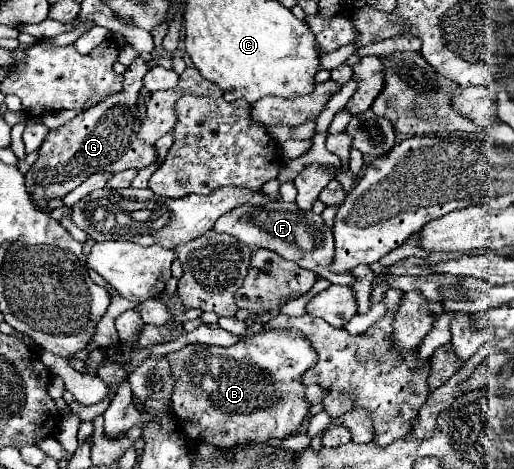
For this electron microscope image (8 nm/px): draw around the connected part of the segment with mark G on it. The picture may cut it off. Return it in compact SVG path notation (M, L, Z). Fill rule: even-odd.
M138 55L124 71L124 89L118 95L110 95L106 101L78 113L70 123L48 133L40 147L40 157L26 173L26 191L38 209L46 209L50 199L62 199L92 173L100 171L126 171L144 169L156 161L156 149L138 141L138 93L148 67Z

